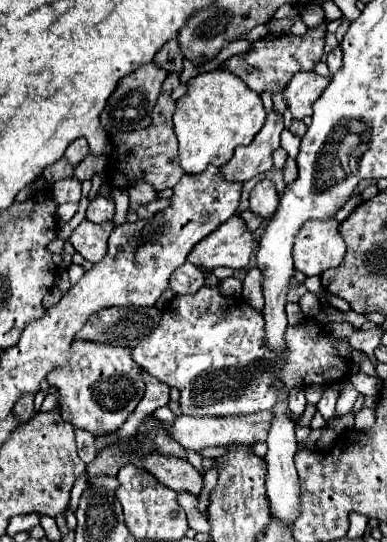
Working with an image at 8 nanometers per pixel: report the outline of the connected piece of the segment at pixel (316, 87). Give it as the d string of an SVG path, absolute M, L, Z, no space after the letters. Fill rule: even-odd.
M299 72L291 78L283 90L283 98L293 114L293 120L303 120L305 116L313 114L311 106L327 88L327 84L329 80L315 72Z

